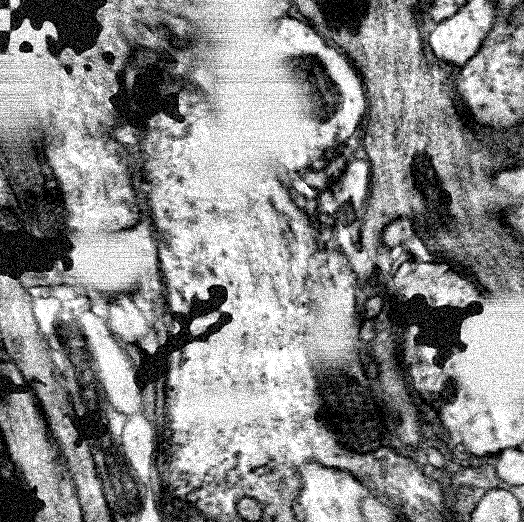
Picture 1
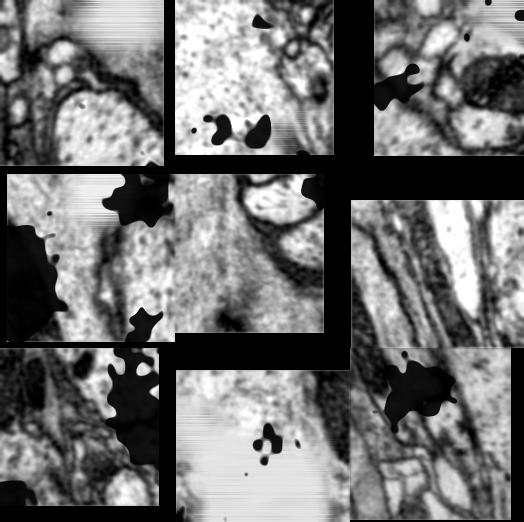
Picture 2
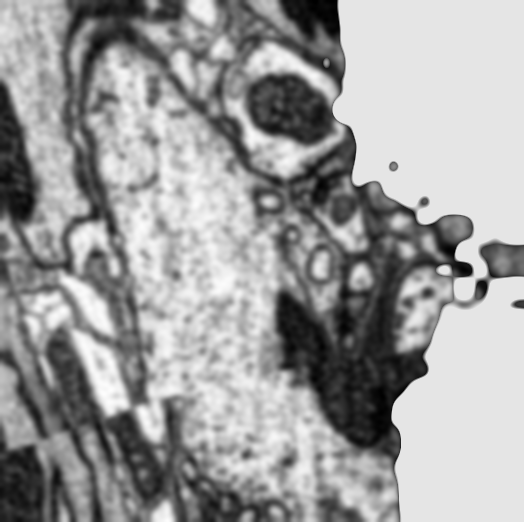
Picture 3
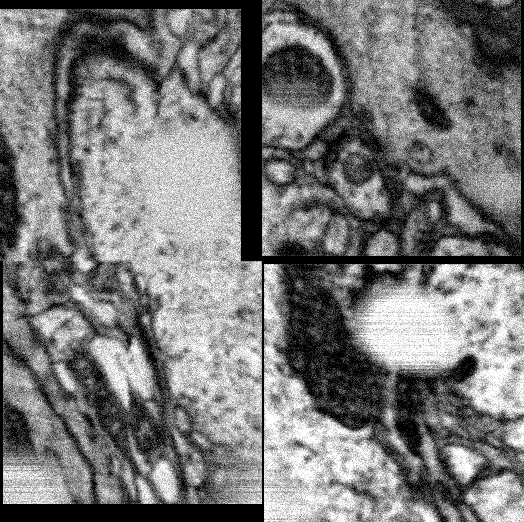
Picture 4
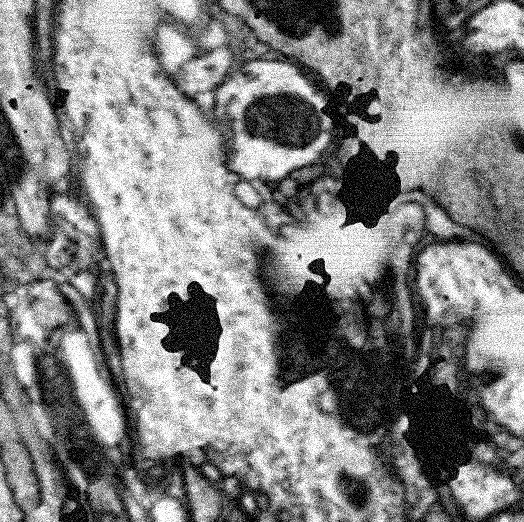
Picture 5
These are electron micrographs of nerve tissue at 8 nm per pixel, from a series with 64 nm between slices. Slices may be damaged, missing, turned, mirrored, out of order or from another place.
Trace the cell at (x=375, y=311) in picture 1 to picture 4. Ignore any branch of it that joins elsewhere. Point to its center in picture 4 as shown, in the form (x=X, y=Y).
(x=384, y=249)

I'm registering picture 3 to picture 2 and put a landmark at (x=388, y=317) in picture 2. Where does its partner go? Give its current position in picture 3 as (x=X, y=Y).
(x=61, y=464)

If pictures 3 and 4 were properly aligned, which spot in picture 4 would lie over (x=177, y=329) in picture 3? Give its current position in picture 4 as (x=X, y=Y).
(x=185, y=283)

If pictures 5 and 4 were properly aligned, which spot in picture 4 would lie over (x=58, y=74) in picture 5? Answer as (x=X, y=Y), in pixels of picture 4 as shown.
(x=67, y=116)

